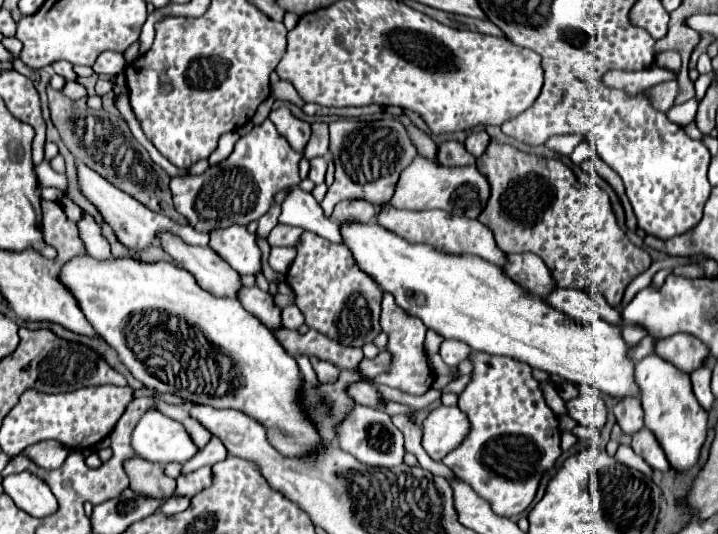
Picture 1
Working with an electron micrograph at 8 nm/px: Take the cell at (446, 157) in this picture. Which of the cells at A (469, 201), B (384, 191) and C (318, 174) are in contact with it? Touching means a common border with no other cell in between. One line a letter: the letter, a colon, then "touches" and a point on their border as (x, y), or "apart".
A: touches (453, 166)
B: apart
C: apart

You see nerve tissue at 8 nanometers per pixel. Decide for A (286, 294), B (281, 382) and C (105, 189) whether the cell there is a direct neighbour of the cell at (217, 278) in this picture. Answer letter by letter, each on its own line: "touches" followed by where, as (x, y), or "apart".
A: apart
B: touches (205, 288)
C: touches (180, 238)

